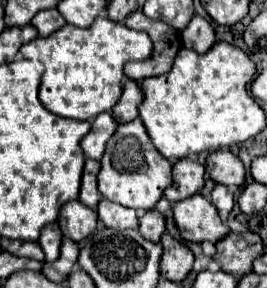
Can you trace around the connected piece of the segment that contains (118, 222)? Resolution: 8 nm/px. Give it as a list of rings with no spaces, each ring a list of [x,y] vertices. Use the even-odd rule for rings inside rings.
[[[105,197],[97,205],[97,215],[99,215],[99,221],[111,229],[137,229],[139,225],[135,209],[117,205]]]

